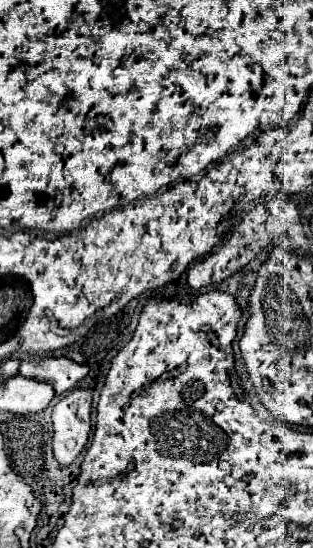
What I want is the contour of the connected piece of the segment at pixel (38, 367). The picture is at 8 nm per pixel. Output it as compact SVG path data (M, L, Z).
M24 358L20 362L18 374L48 382L52 384L54 392L62 396L88 374L88 366L76 364L68 358Z

